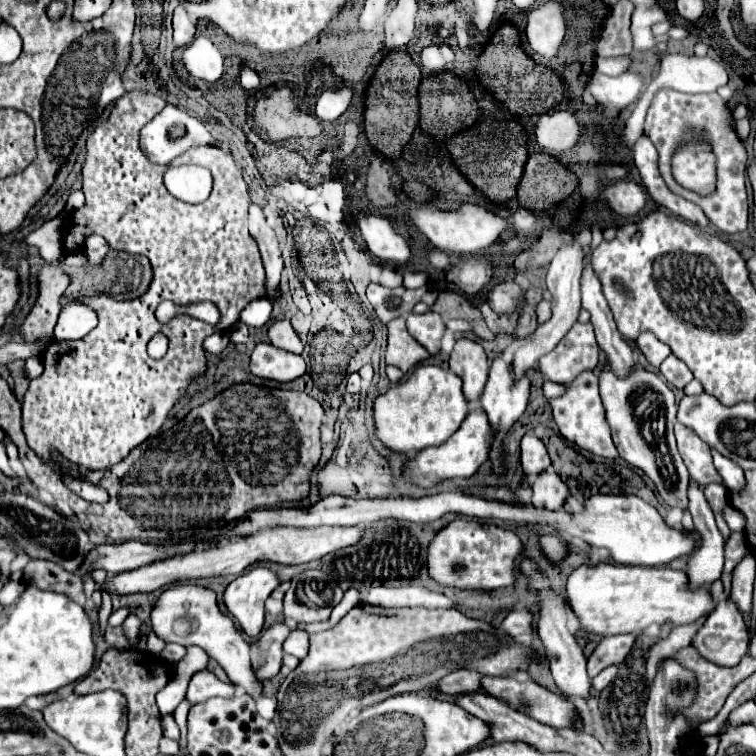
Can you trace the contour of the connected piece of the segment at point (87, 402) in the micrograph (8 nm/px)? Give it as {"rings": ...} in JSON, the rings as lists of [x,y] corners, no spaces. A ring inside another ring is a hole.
{"rings":[[[130,91],[114,103],[110,117],[104,123],[92,127],[86,139],[86,155],[82,165],[82,191],[86,195],[86,203],[84,207],[64,217],[68,221],[62,233],[66,253],[84,253],[86,239],[90,235],[102,235],[108,241],[110,249],[120,249],[126,253],[148,257],[152,265],[152,283],[148,290],[131,300],[117,300],[106,294],[78,297],[82,303],[95,310],[100,325],[80,340],[60,342],[56,340],[51,343],[50,339],[54,339],[54,321],[58,321],[58,313],[62,310],[60,301],[72,277],[64,269],[52,265],[40,265],[38,269],[38,297],[28,317],[20,325],[20,335],[24,335],[26,341],[48,341],[48,344],[40,354],[44,373],[42,377],[30,383],[24,395],[22,423],[29,447],[45,462],[49,459],[49,453],[58,449],[68,461],[76,465],[88,469],[110,469],[112,465],[120,463],[142,441],[158,435],[160,427],[164,425],[172,407],[178,403],[188,385],[194,379],[206,375],[208,371],[208,361],[204,359],[202,351],[204,337],[212,333],[230,331],[238,323],[242,309],[250,301],[266,297],[266,273],[262,267],[258,245],[252,239],[250,231],[246,229],[250,193],[242,179],[242,171],[236,167],[232,155],[226,155],[212,145],[202,145],[174,159],[172,165],[194,163],[206,167],[212,173],[214,187],[208,201],[192,205],[178,201],[166,191],[162,183],[164,167],[150,163],[148,157],[140,151],[138,133],[142,125],[146,125],[146,121],[150,121],[150,117],[154,117],[164,105],[166,101],[156,95],[144,91]],[[162,301],[172,301],[176,305],[186,305],[190,301],[212,301],[220,311],[220,321],[216,325],[210,325],[210,323],[196,323],[186,315],[176,315],[168,323],[160,323],[156,319],[156,307]],[[156,333],[164,333],[168,337],[168,351],[162,359],[152,359],[146,351],[146,345]]]}

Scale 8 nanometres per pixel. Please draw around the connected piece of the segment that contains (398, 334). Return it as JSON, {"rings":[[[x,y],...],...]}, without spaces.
{"rings":[[[404,317],[392,319],[386,325],[386,329],[388,329],[388,349],[386,349],[388,365],[394,365],[404,373],[408,373],[414,365],[430,357],[430,353],[408,333]]]}

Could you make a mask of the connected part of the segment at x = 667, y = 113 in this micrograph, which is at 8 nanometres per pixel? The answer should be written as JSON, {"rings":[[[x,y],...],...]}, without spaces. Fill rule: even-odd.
{"rings":[[[674,89],[656,91],[656,95],[652,97],[652,103],[648,107],[648,113],[646,113],[644,135],[658,149],[658,155],[660,155],[658,169],[672,193],[700,205],[704,215],[710,219],[710,223],[716,225],[720,231],[736,233],[736,231],[746,229],[746,225],[748,225],[748,193],[746,193],[746,185],[744,185],[746,149],[732,129],[730,109],[728,109],[726,101],[722,101],[720,95],[686,95],[686,93],[678,93]],[[686,127],[704,131],[712,141],[712,149],[716,149],[714,155],[716,155],[717,189],[712,197],[694,197],[694,193],[680,187],[670,173],[670,157],[672,157],[680,137],[684,135]]]}

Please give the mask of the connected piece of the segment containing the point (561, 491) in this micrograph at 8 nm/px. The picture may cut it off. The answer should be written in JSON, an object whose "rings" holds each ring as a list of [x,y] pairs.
{"rings":[[[546,469],[534,479],[532,503],[536,507],[544,507],[544,509],[556,511],[556,509],[562,507],[566,495],[568,495],[568,489],[562,483],[562,479],[556,475],[556,471]]]}

